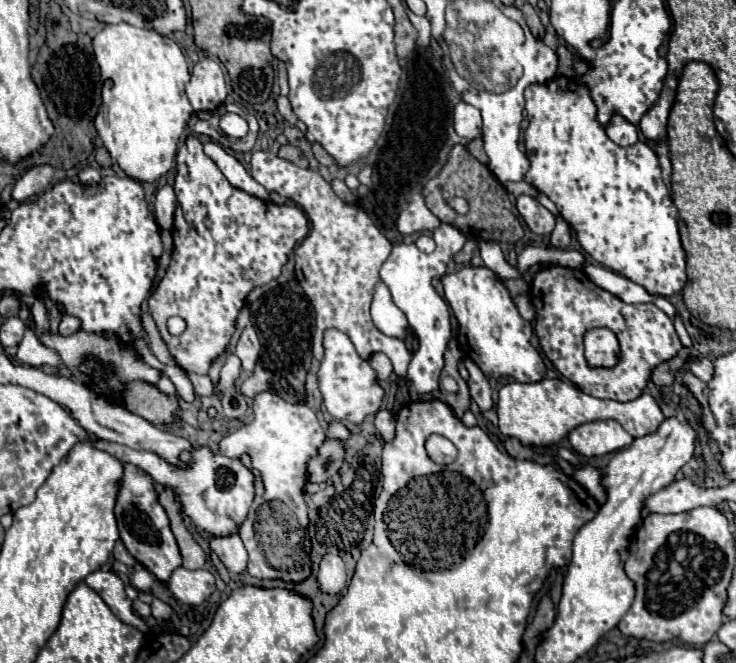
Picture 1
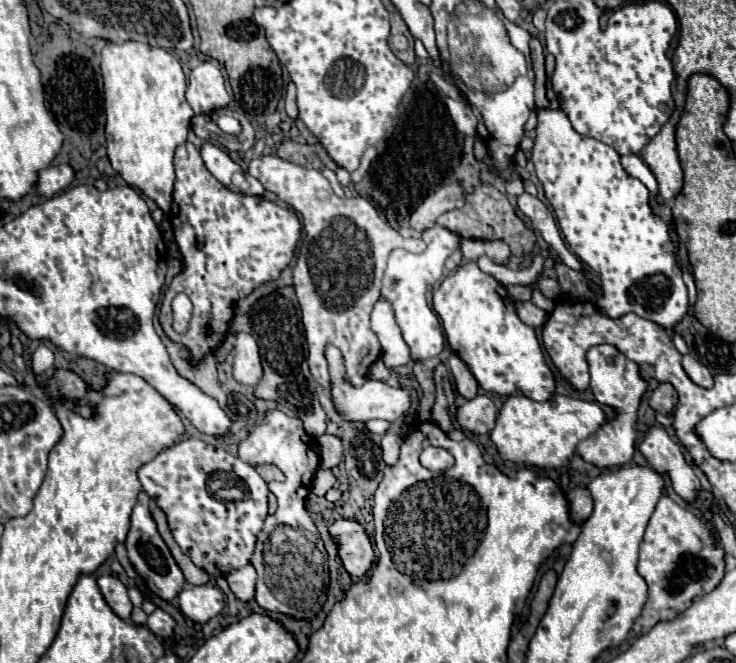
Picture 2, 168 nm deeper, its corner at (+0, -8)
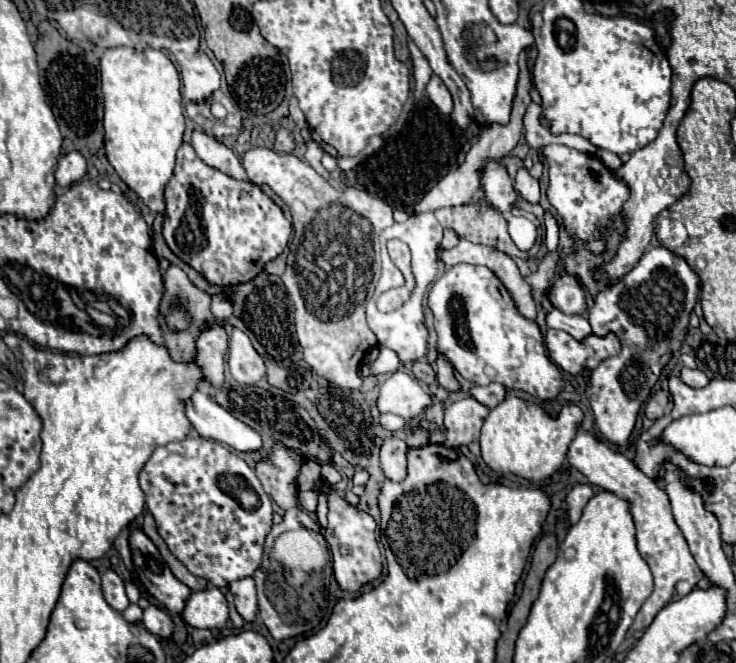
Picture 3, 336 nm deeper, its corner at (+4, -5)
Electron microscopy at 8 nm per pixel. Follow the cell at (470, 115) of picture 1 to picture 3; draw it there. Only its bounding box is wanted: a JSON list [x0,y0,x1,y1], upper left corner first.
[426,75,452,115]

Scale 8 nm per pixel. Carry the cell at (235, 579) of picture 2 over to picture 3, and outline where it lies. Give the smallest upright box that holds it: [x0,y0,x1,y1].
[230,579,258,621]

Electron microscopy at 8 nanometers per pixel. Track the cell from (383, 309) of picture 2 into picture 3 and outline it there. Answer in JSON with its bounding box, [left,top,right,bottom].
[362,349,400,377]

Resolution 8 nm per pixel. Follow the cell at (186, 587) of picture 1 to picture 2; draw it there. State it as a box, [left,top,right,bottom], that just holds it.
[178,584,224,622]

